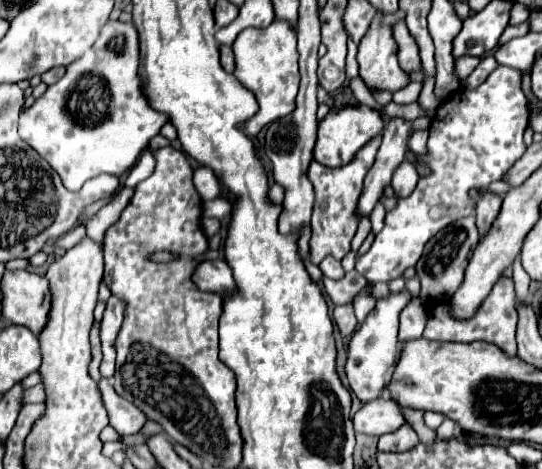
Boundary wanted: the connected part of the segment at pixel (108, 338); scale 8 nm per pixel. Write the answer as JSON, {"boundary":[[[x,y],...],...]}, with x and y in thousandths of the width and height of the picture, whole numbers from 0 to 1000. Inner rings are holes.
{"boundary":[[[212,631],[201,635],[190,682],[186,682],[186,742],[190,742],[190,772],[186,772],[186,802],[208,806],[212,797],[212,725],[220,712],[220,695],[227,687],[227,644],[220,644]]]}

